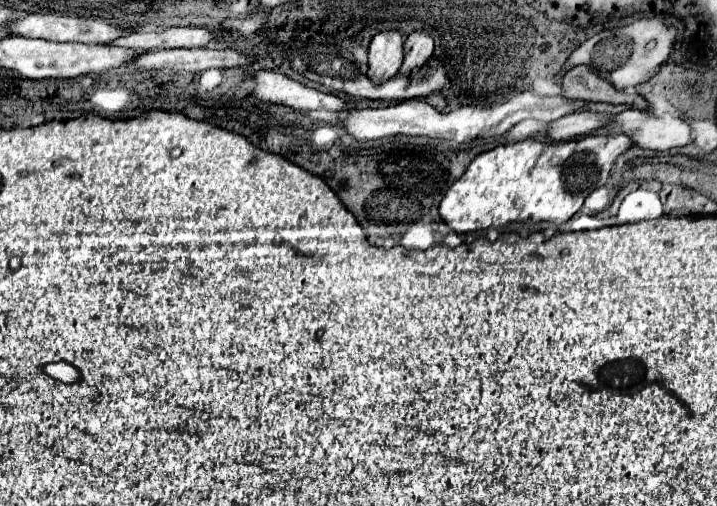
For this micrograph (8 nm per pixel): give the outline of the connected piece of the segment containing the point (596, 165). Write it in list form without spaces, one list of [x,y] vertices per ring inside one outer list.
[[[588,135],[580,141],[546,145],[526,139],[480,153],[438,205],[442,221],[456,233],[486,231],[514,221],[566,223],[590,191],[604,185],[616,159],[634,143],[626,135]]]

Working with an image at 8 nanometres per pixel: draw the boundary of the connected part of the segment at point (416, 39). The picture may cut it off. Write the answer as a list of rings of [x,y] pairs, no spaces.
[[[420,31],[412,33],[404,43],[404,61],[398,75],[410,77],[414,69],[422,69],[426,61],[430,59],[432,49],[434,49],[434,39],[430,35],[420,33]]]

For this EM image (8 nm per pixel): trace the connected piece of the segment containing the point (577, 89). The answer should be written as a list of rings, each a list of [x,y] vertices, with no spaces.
[[[574,67],[570,69],[562,79],[562,91],[568,99],[582,99],[582,101],[602,101],[612,105],[630,105],[634,109],[650,111],[648,101],[638,95],[634,89],[616,91],[608,81],[602,81],[600,77],[594,77],[590,69],[586,67]]]

